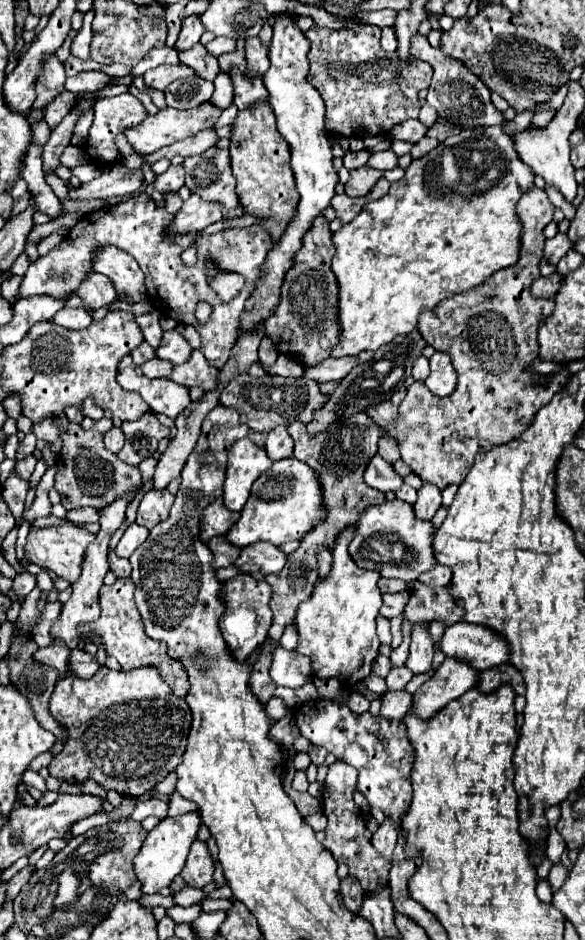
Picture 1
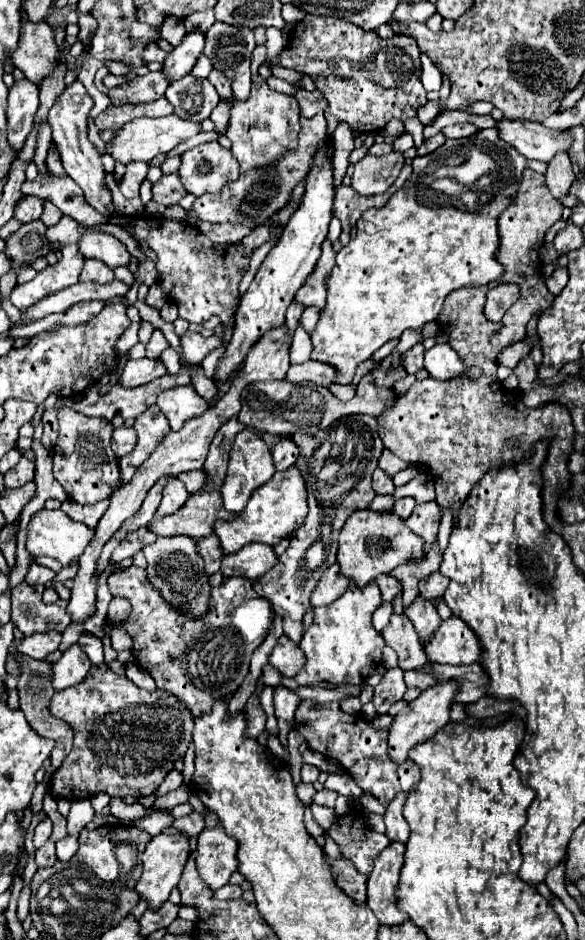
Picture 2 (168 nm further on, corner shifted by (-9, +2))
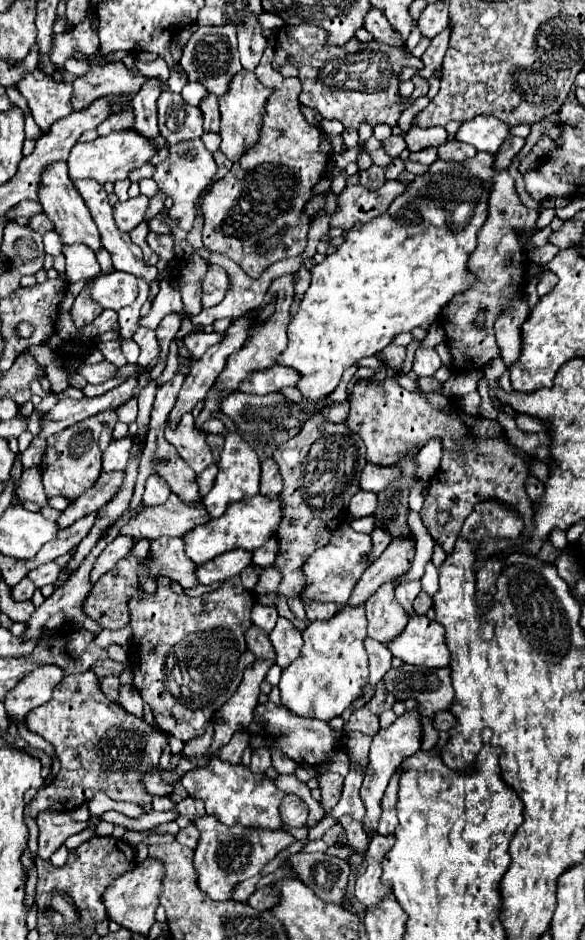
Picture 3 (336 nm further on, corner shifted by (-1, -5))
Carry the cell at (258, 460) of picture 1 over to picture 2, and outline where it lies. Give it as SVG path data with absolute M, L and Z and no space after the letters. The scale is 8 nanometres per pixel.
M244 428L242 432L236 434L236 440L234 440L234 446L230 450L230 462L228 462L228 472L226 472L226 478L220 486L220 494L222 494L222 502L224 502L224 508L228 512L242 512L242 506L246 506L250 494L260 488L262 484L266 484L272 476L274 476L274 464L270 460L270 448L266 446L266 442L256 434L252 432L250 428Z

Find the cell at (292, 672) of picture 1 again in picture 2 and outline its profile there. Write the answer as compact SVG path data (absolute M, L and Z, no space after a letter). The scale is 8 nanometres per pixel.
M282 636L278 640L278 644L272 648L272 654L268 656L268 662L276 670L280 670L280 674L286 676L286 678L292 678L294 672L298 672L298 668L302 668L302 664L304 664L302 650L298 648L298 644L288 640L286 636Z

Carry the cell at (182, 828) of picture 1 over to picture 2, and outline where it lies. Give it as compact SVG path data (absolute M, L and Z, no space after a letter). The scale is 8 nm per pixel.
M184 832L176 834L176 836L166 836L166 834L158 834L154 836L144 854L142 854L142 876L140 880L136 882L134 890L140 894L142 900L148 902L148 908L150 910L158 910L170 896L172 888L178 884L180 880L180 874L182 874L182 868L186 864L186 856L188 856L188 836Z

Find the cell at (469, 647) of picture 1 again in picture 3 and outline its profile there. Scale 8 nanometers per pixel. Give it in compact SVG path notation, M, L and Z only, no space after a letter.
M424 615L410 619L406 631L402 631L388 649L394 657L418 667L448 667L450 663L450 649L446 647L442 625Z

